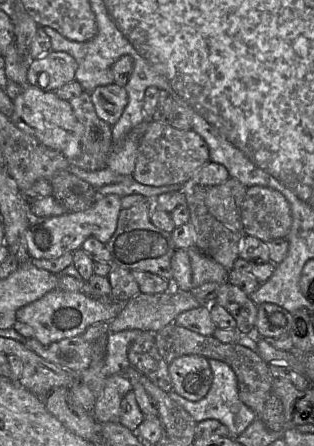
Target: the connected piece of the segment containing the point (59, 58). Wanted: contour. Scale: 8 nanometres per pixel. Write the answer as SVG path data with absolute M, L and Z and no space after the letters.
M50 51L31 61L27 82L43 91L55 92L75 80L77 61L67 52Z

